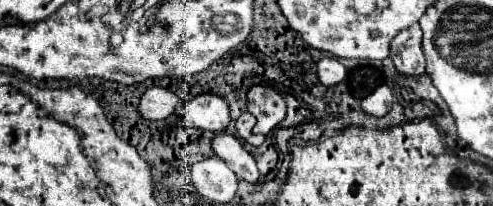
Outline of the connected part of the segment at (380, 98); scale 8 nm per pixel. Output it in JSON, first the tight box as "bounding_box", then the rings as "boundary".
{"bounding_box":[361,84,393,116],"boundary":[[[381,84],[373,94],[369,94],[367,98],[361,100],[361,108],[371,114],[371,116],[385,116],[389,110],[391,110],[391,102],[393,102],[393,96],[391,96],[391,90]]]}

